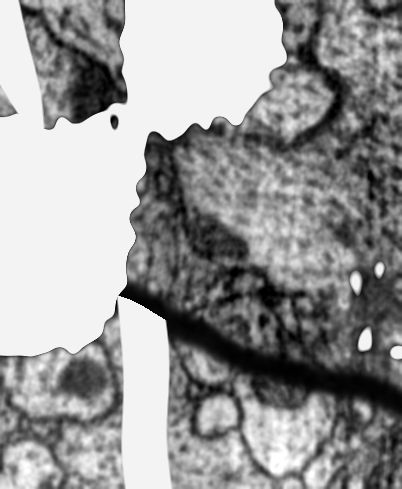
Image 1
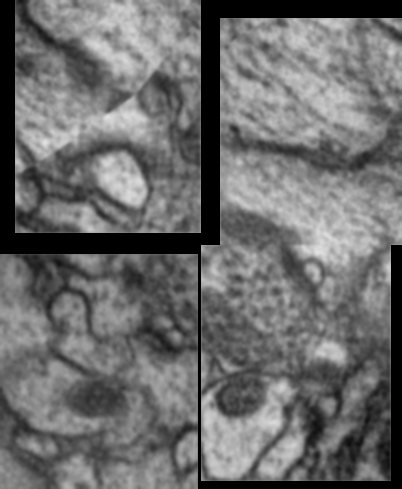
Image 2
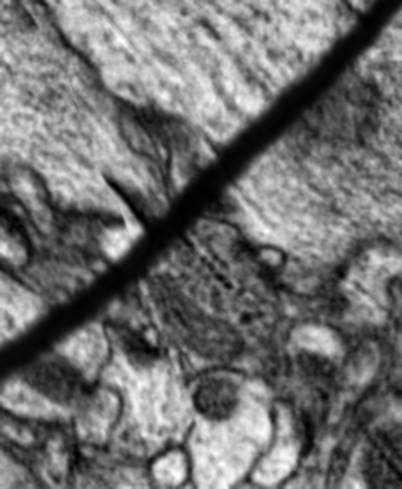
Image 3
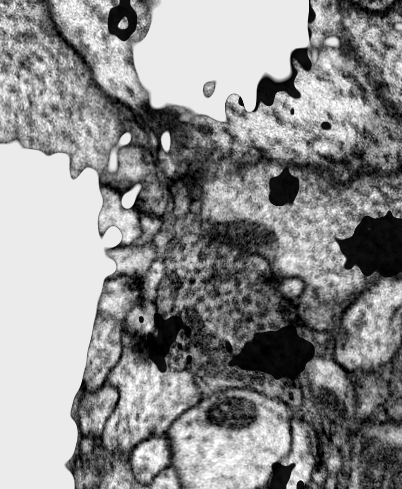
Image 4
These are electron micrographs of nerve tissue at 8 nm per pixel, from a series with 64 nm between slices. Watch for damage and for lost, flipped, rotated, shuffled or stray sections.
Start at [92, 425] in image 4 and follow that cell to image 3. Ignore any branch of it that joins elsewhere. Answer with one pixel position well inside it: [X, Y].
[103, 406]

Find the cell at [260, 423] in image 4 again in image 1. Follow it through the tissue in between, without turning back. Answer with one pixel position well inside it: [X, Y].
[289, 401]

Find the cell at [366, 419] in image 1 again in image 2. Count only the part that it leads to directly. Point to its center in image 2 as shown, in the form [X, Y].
[328, 404]

